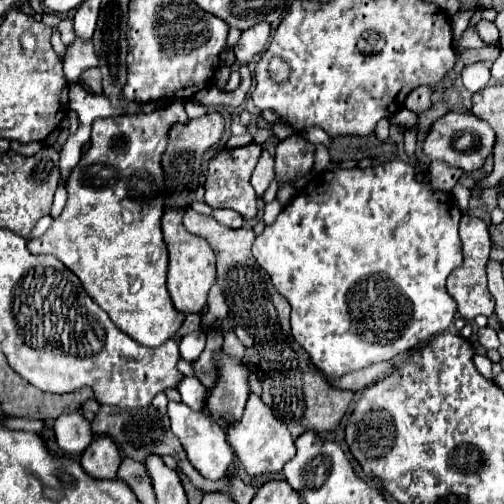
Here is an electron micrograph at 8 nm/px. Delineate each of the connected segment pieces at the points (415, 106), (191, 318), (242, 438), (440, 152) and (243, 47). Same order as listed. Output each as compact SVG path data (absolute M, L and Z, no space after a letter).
M421 86L421 88L411 90L405 100L405 108L413 110L417 114L427 112L431 106L433 106L433 102L431 102L431 88L429 86Z
M189 314L189 316L183 320L183 324L181 324L179 332L177 332L177 338L185 336L185 334L189 334L189 332L199 330L199 324L201 324L201 316L199 316L199 314Z
M257 394L249 396L241 422L225 428L225 432L231 448L239 456L239 462L251 476L259 476L265 472L281 472L285 462L295 456L295 442L289 428L271 412L271 408Z
M451 110L447 112L447 116L439 118L431 126L429 136L423 144L423 150L431 160L445 160L465 172L473 172L483 168L485 160L493 154L493 144L495 144L495 132L485 120L481 120L473 112Z
M255 24L253 28L247 28L241 34L237 46L233 48L235 56L237 56L237 62L249 62L251 58L257 56L265 48L265 44L269 40L269 34L271 34L269 24Z

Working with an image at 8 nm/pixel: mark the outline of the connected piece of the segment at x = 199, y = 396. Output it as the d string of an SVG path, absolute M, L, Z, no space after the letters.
M195 376L181 380L181 384L179 384L179 394L181 394L183 402L185 402L187 406L191 406L193 410L203 410L203 408L205 408L207 390L197 382Z

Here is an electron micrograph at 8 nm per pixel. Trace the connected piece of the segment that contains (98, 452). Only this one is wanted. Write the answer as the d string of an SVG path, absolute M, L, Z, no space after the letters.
M97 436L93 444L89 444L89 448L83 452L83 458L81 458L83 470L89 476L99 480L115 478L119 464L121 464L119 448L117 444L113 444L109 436Z

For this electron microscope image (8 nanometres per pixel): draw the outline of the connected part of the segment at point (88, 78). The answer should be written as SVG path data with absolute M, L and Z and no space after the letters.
M89 68L81 74L79 78L81 84L89 84L89 88L97 88L97 92L101 92L101 72L99 68Z

